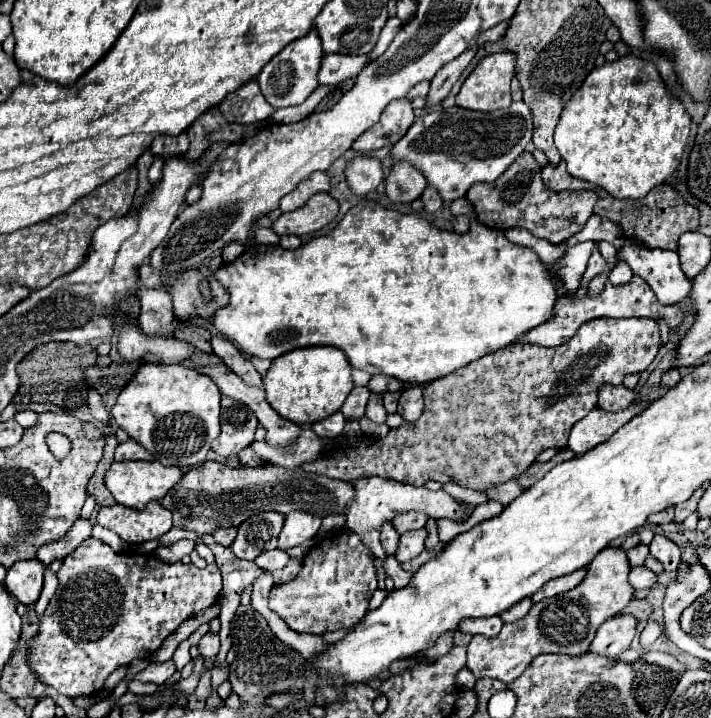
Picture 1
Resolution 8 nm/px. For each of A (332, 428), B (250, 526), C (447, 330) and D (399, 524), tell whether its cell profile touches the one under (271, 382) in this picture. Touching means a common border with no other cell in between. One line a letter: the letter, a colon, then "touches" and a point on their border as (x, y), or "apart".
A: touches (325, 417)
B: apart
C: touches (319, 345)
D: apart

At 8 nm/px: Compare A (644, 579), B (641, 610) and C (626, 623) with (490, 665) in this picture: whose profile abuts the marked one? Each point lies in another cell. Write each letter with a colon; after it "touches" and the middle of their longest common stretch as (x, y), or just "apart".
A: touches (628, 581)
B: touches (625, 606)
C: touches (597, 630)

